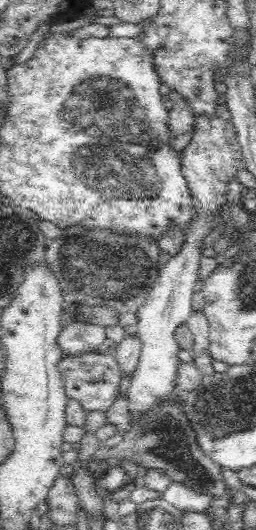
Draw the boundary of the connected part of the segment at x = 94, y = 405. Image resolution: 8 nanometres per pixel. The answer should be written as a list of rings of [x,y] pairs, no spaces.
[[[106,338],[102,345],[84,355],[70,355],[60,359],[57,370],[64,382],[64,391],[68,399],[75,399],[88,414],[91,411],[106,412],[112,407],[119,393],[119,385],[124,377],[116,359],[117,344]]]

